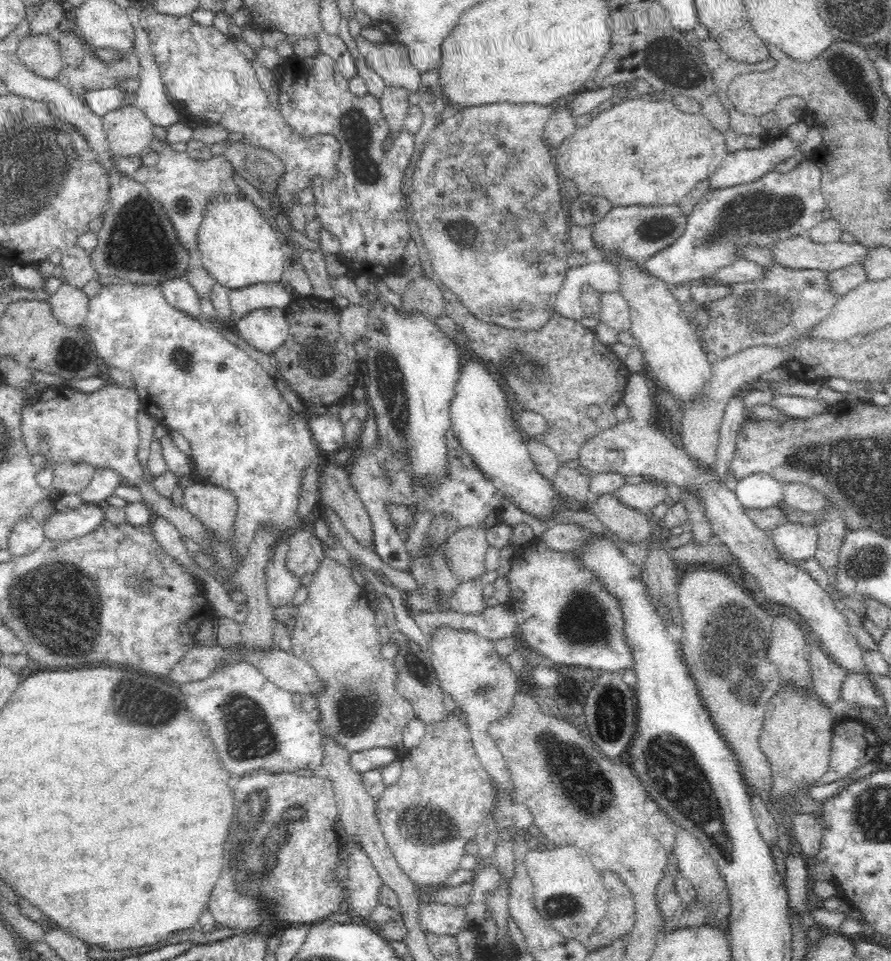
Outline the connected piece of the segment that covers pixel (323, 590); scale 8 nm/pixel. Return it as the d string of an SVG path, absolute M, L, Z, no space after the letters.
M330 557L322 558L312 575L306 600L298 606L296 626L292 633L290 652L310 665L323 682L324 690L316 693L316 712L322 723L321 733L331 736L348 752L362 752L372 748L396 748L403 737L404 726L415 716L410 703L396 689L398 669L394 661L382 658L379 632L375 625L375 611L368 603L367 592L352 577L352 571Z

